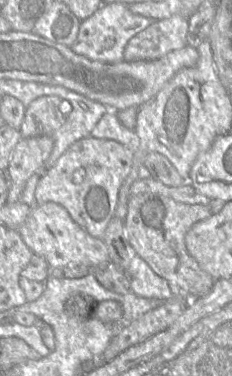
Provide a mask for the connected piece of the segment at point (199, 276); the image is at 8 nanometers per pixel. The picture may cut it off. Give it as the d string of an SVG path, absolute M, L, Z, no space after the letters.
M139 194L129 199L124 227L136 255L158 276L169 284L177 285L183 294L195 299L208 294L215 280L189 255L185 235L194 224L211 216L208 206L183 204L162 195Z

